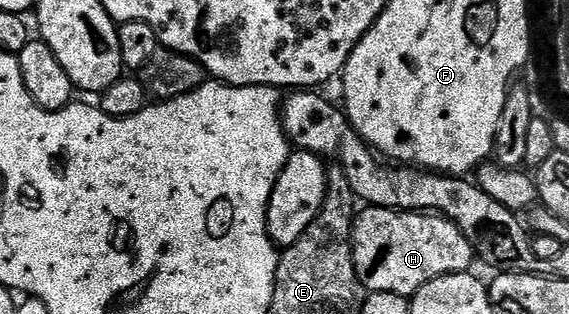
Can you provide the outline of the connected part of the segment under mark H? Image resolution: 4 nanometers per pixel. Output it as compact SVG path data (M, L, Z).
M365 207L353 218L353 257L355 271L361 280L362 286L369 293L394 293L400 297L412 298L413 294L418 293L427 283L431 283L431 279L439 279L443 275L451 275L452 273L468 273L474 267L475 254L472 243L465 238L463 231L459 231L459 227L455 227L455 223L451 223L447 218L436 213L403 213L395 209L375 209Z

